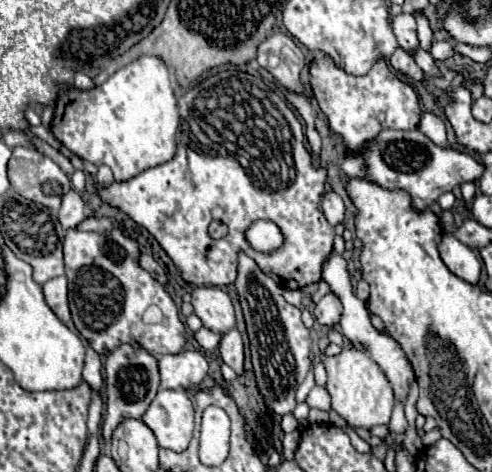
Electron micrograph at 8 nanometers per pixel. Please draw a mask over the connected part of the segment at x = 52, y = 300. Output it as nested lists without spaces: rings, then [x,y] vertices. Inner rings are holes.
[[[54,277],[42,285],[44,297],[48,307],[56,313],[56,317],[62,321],[71,331],[78,334],[72,321],[70,309],[68,309],[68,297],[66,297],[66,277]]]

